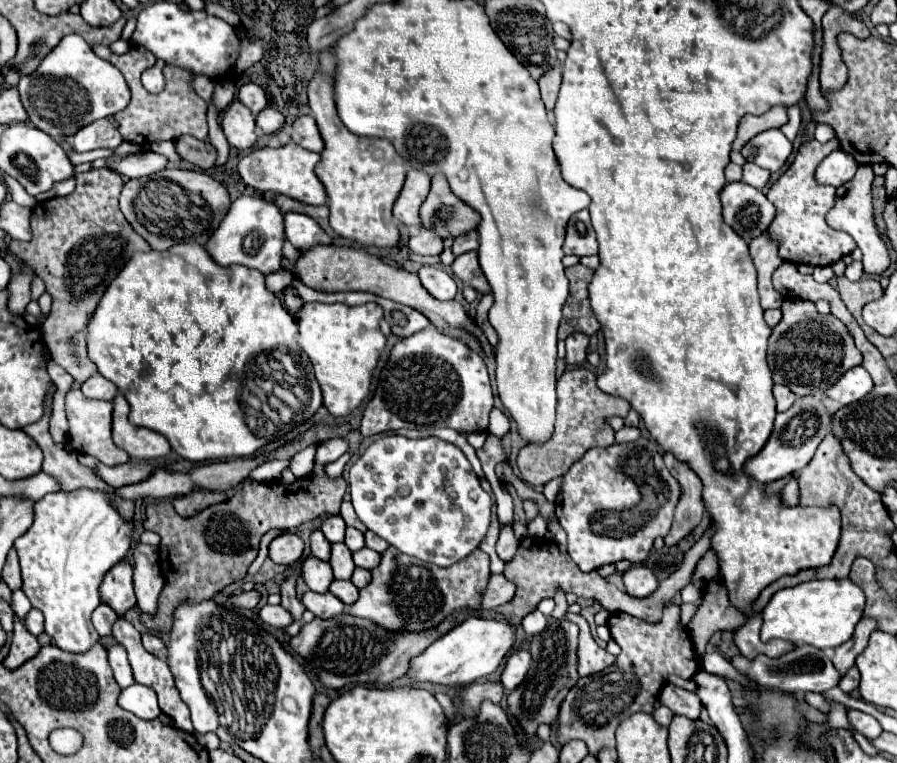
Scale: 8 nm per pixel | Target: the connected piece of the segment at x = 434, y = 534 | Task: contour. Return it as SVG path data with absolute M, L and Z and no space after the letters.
M382 435L378 437L364 455L352 463L348 487L352 489L352 505L356 509L358 519L374 531L378 537L386 539L398 551L440 565L448 567L468 553L472 553L490 525L490 509L492 499L480 487L476 473L472 471L464 453L438 437L426 439L408 439L402 435Z

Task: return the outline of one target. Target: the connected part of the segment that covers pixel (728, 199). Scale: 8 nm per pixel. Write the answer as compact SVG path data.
M742 181L728 183L722 193L724 221L748 243L766 231L776 215L774 205L766 195Z

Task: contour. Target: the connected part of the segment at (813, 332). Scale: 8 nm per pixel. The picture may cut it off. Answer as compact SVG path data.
M788 299L782 305L782 321L774 327L768 345L768 363L774 373L774 383L788 385L794 395L824 397L826 389L842 377L844 371L862 363L862 353L856 349L846 325L834 315L820 315L812 301Z

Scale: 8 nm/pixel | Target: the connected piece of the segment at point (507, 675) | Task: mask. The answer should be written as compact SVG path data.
M520 649L516 653L512 653L508 659L506 659L506 667L502 671L502 685L512 691L516 689L522 679L526 677L526 671L530 669L530 663L532 663L532 657L526 649Z

